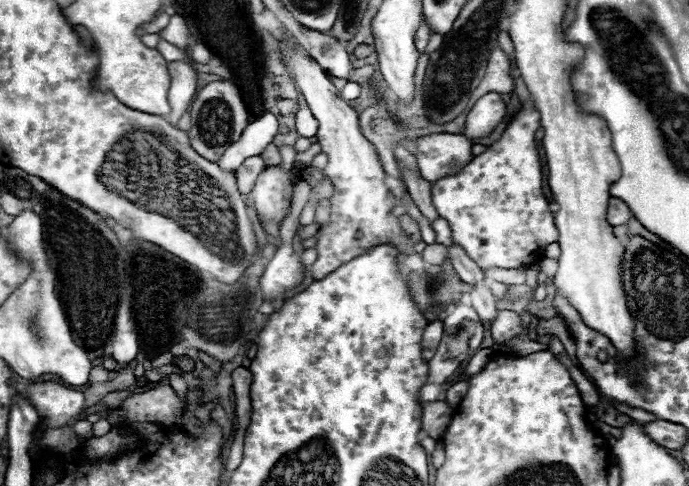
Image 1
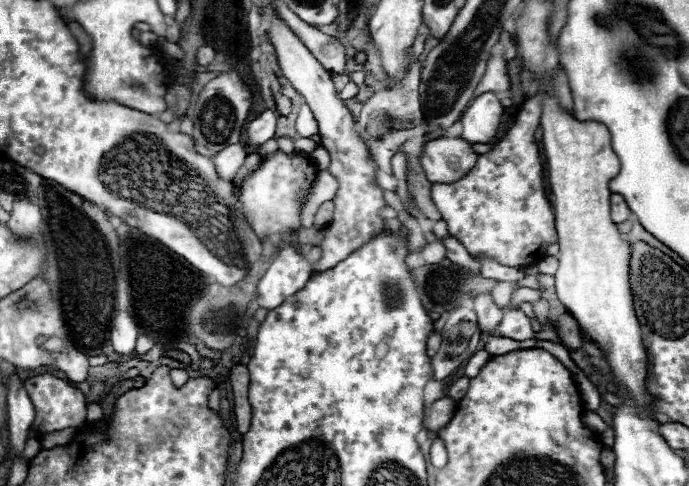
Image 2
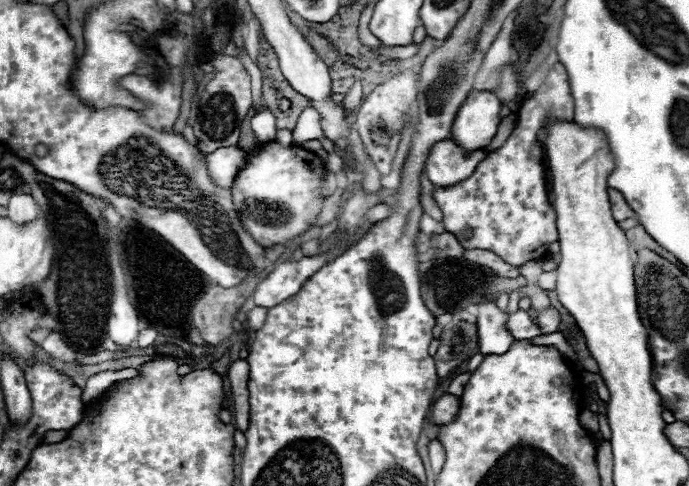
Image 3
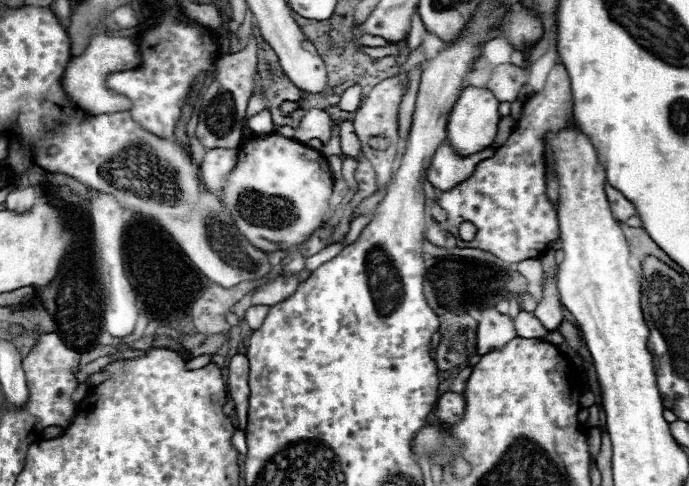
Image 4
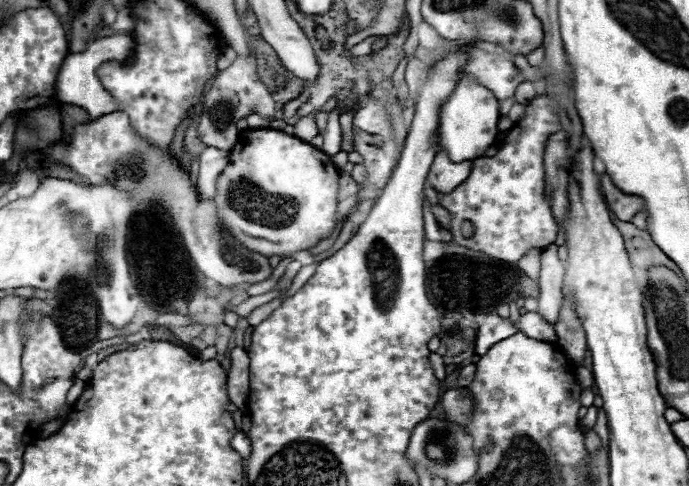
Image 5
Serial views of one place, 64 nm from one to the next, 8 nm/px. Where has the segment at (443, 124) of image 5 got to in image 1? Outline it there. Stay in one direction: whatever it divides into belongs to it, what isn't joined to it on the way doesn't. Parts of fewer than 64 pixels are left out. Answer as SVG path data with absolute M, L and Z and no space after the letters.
M488 92L482 98L478 98L472 110L468 112L462 134L470 140L484 138L502 122L504 114L506 114L506 104L502 102L502 96L496 92Z

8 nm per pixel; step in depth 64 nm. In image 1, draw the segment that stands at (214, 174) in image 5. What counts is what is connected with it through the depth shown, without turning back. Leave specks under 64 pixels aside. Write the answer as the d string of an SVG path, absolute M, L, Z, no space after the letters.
M264 112L258 120L250 122L242 134L242 138L226 148L226 154L218 160L222 170L236 172L236 168L250 156L260 156L262 150L274 140L278 134L278 120L272 112Z

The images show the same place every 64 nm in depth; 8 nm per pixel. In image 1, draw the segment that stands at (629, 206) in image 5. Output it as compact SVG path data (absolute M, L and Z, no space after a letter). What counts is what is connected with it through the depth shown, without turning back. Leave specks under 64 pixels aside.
M610 198L610 202L608 202L608 224L610 226L626 224L632 216L634 214L630 212L630 208L620 198Z

